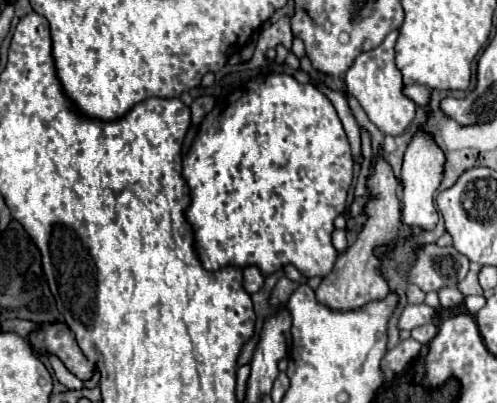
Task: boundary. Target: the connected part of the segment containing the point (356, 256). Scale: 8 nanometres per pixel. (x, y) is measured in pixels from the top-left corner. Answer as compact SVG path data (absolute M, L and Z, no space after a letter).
M380 159L374 165L374 171L368 179L368 189L372 193L372 201L366 207L368 221L366 221L364 229L358 233L356 243L348 247L348 251L336 261L332 273L328 277L324 277L324 281L316 289L316 299L322 305L328 305L328 309L336 309L336 311L360 309L368 301L388 297L390 287L388 287L386 279L378 275L378 259L374 255L374 249L388 245L396 237L396 231L400 225L400 199L396 195L396 187L398 187L398 181L396 181L390 165L384 159Z

